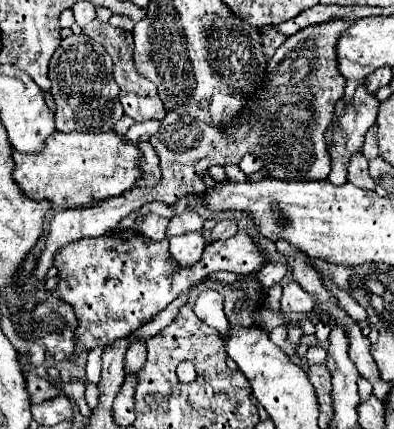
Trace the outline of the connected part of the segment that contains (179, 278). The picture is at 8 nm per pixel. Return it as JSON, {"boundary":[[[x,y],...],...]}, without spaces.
{"boundary":[[[113,230],[99,238],[81,238],[79,242],[71,242],[55,254],[53,266],[59,270],[59,282],[53,288],[53,296],[71,304],[79,318],[79,326],[75,330],[77,350],[91,352],[97,346],[107,348],[115,344],[115,340],[127,338],[131,332],[151,322],[179,294],[209,274],[219,270],[251,274],[265,264],[267,258],[245,232],[237,232],[229,240],[207,244],[195,266],[179,270],[179,266],[171,262],[167,238],[151,242],[135,230]]]}

